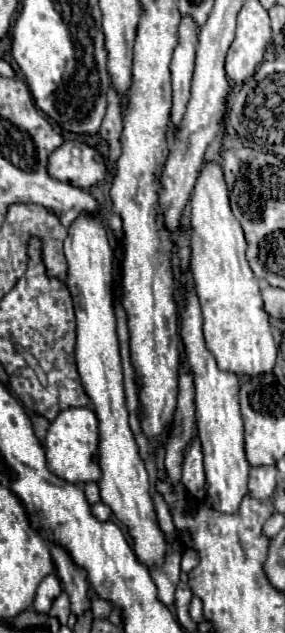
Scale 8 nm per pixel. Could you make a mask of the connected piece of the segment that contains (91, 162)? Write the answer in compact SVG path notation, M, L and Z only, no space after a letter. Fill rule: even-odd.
M66 140L58 150L54 150L48 164L54 178L78 188L96 186L106 176L104 156L82 140Z

